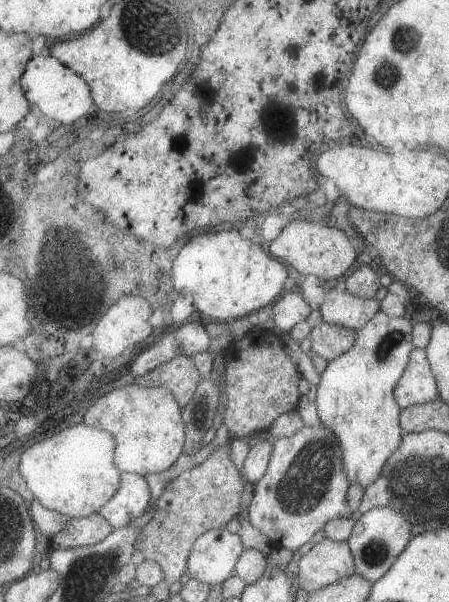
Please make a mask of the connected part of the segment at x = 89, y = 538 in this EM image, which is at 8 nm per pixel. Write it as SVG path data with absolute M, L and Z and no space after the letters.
M100 512L88 518L71 518L67 527L52 540L59 548L77 548L101 543L113 534L113 525Z

